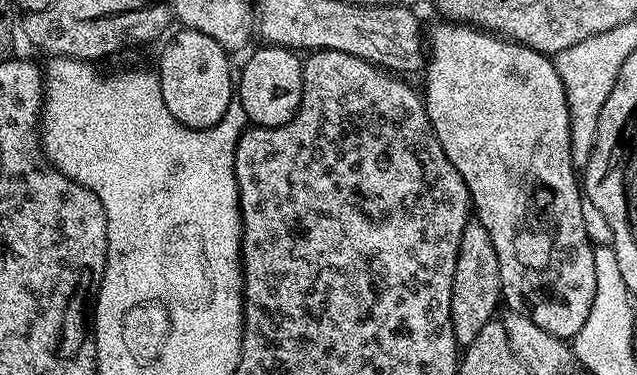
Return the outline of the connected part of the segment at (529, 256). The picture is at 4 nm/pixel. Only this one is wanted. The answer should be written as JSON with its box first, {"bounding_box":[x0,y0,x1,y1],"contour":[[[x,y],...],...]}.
{"bounding_box":[422,22,596,341],"contour":[[[439,22],[426,35],[426,47],[432,50],[432,56],[427,56],[422,71],[424,108],[450,165],[458,169],[468,186],[475,218],[494,241],[503,302],[539,329],[571,341],[590,314],[596,279],[594,243],[588,240],[588,223],[584,220],[586,203],[570,153],[572,118],[556,64],[541,51],[497,37],[479,26]]]}

